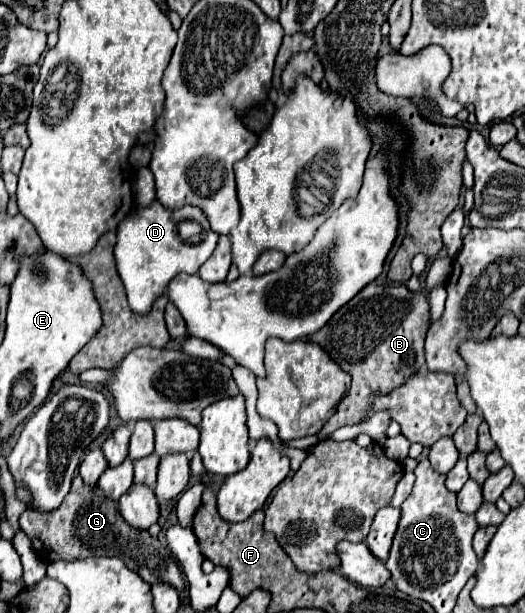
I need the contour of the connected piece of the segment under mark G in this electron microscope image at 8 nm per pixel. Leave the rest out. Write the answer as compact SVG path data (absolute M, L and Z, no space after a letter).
M81 477L73 479L71 491L57 511L23 511L19 517L19 525L31 537L35 551L41 555L45 563L59 559L73 561L95 555L119 557L131 571L137 571L147 583L167 581L179 591L179 595L183 595L183 577L179 565L171 555L165 553L159 539L151 537L145 529L135 529L129 523L125 523L117 509L117 503L113 499L107 499L97 485L85 485Z

